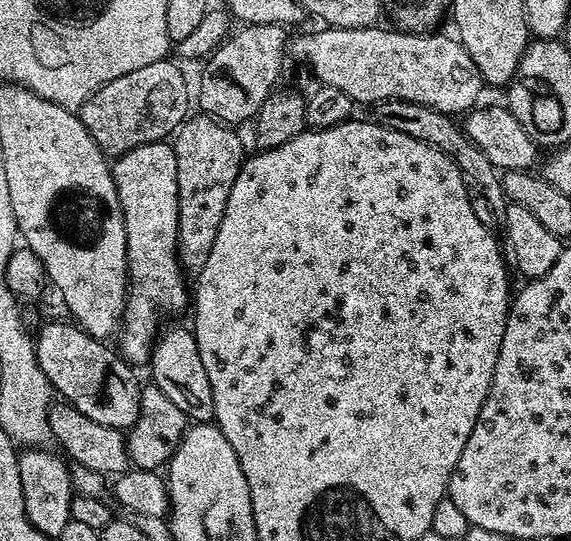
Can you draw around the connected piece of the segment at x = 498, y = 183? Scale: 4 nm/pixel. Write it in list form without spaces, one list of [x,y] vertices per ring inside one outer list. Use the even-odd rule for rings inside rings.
[[[388,102],[380,104],[376,111],[378,124],[386,129],[396,130],[398,133],[409,135],[419,142],[431,144],[442,150],[444,154],[455,161],[455,165],[463,171],[464,178],[481,187],[479,189],[481,196],[486,199],[497,219],[502,218],[505,213],[505,198],[503,196],[502,180],[498,170],[489,163],[484,153],[471,140],[468,139],[466,132],[455,123],[452,116],[434,111],[428,107],[405,102]]]

